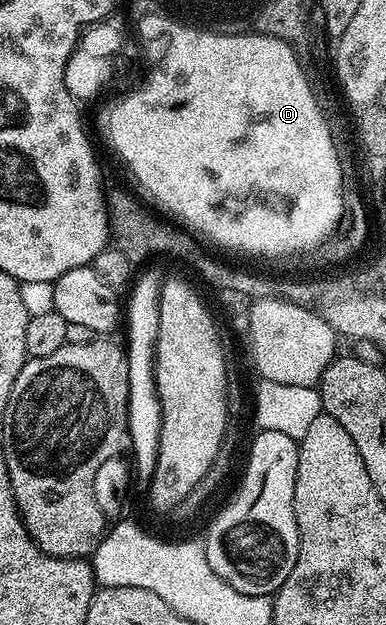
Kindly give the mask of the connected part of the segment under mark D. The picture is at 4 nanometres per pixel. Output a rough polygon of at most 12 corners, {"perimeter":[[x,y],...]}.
{"perimeter":[[163,31],[108,114],[132,174],[244,254],[312,252],[342,175],[295,52]]}

